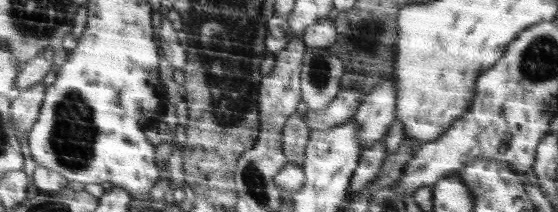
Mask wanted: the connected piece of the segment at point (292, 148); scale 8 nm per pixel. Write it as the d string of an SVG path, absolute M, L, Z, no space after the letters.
M294 111L289 115L283 128L284 155L289 163L302 167L304 150L311 134L301 112Z

